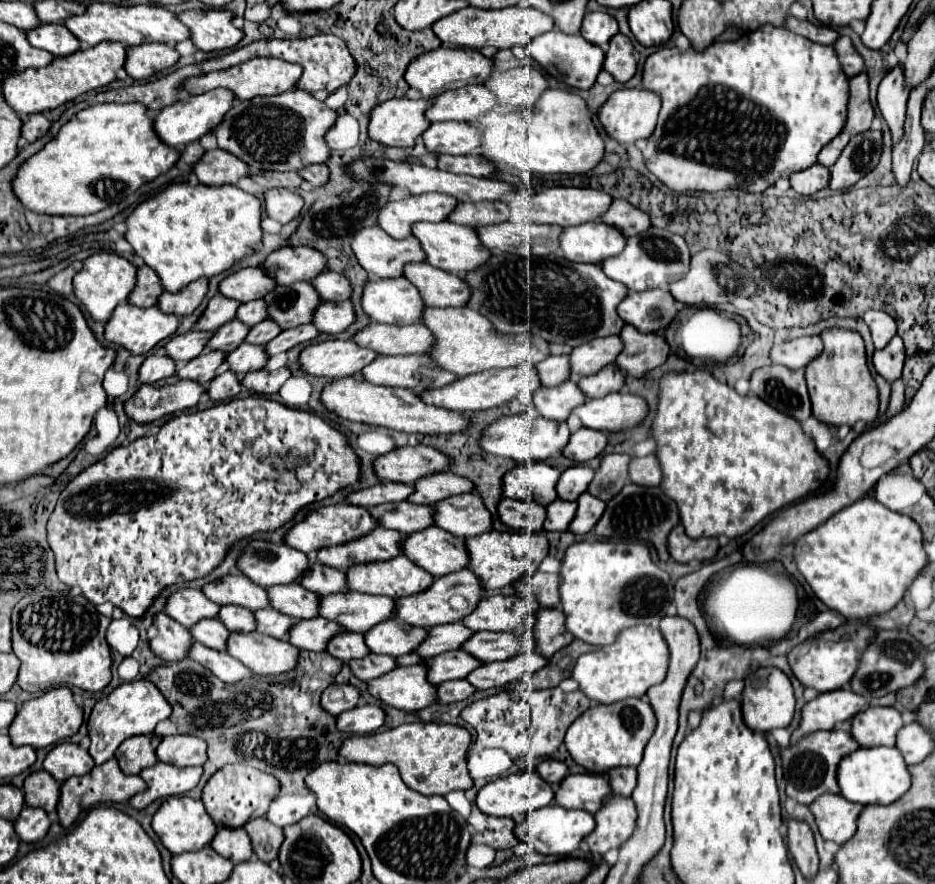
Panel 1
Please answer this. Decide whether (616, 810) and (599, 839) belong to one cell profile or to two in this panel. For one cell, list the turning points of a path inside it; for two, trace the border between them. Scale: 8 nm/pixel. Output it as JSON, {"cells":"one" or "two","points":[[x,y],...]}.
{"cells":"one","points":[[611,829],[598,836]]}

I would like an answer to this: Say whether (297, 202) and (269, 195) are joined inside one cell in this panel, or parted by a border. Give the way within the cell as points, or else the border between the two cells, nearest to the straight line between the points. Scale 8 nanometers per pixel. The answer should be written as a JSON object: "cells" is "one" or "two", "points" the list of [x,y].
{"cells":"one","points":[[283,200]]}

